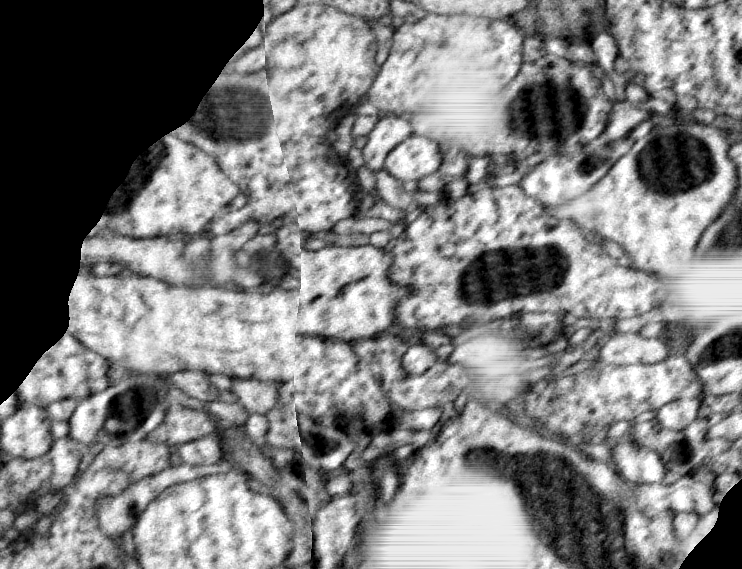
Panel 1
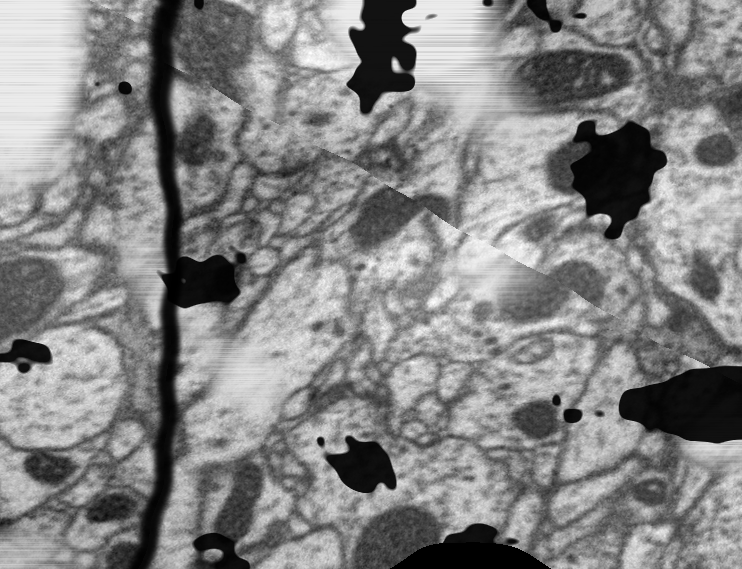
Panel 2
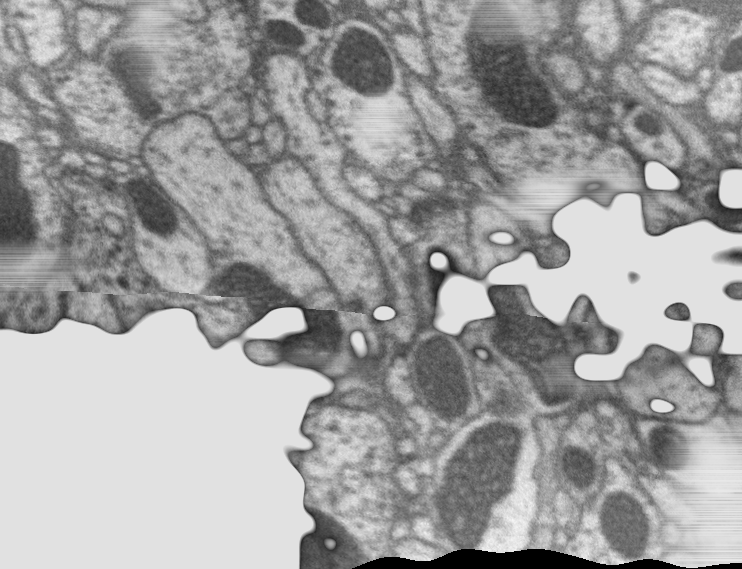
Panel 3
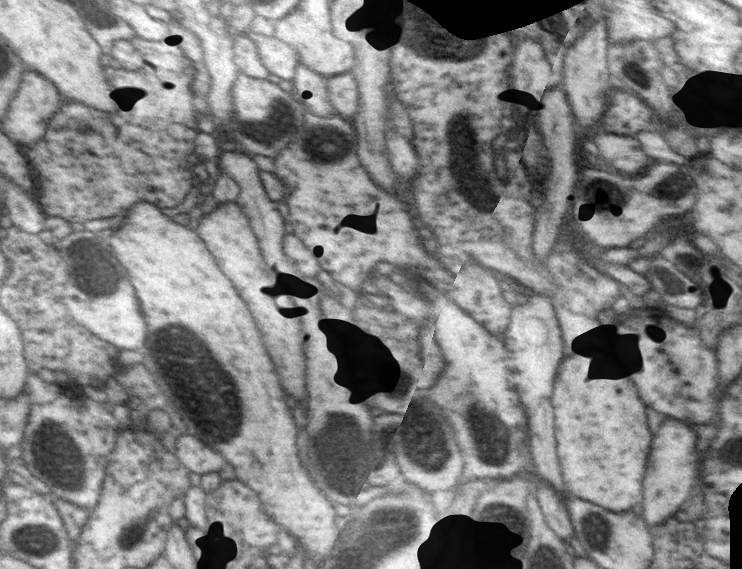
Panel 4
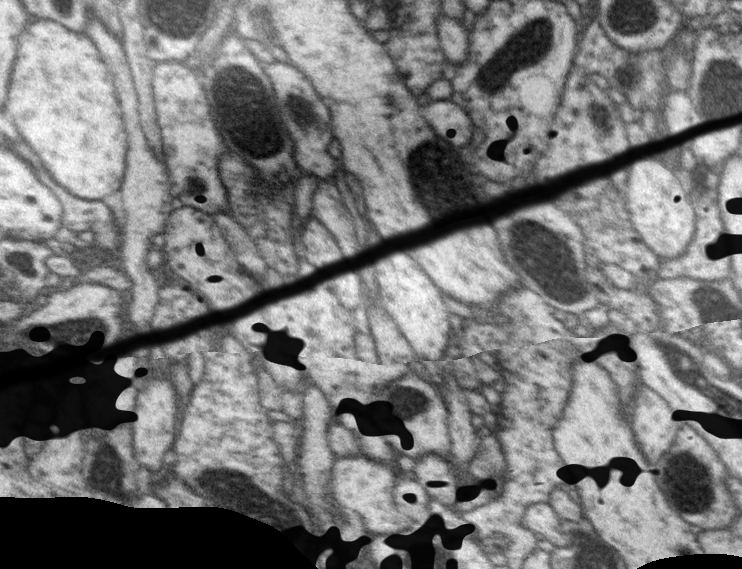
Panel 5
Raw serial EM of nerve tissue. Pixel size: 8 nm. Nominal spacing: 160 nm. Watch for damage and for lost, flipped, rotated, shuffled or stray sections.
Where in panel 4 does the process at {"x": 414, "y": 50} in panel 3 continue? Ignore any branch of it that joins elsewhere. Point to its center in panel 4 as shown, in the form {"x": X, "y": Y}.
{"x": 403, "y": 158}

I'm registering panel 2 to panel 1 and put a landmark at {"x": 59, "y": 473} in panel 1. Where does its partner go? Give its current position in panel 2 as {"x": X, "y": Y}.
{"x": 26, "y": 528}

